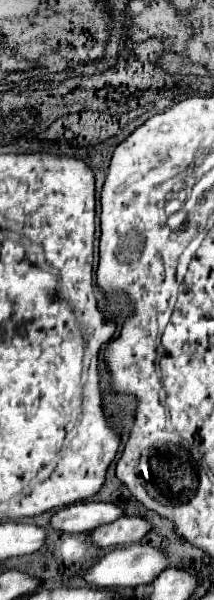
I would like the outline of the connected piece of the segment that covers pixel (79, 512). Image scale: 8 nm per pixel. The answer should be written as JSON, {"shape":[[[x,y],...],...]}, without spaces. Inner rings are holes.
{"shape":[[[81,503],[81,505],[69,505],[59,509],[51,515],[49,527],[61,533],[77,535],[93,531],[99,525],[111,523],[119,519],[123,511],[113,503]]]}

